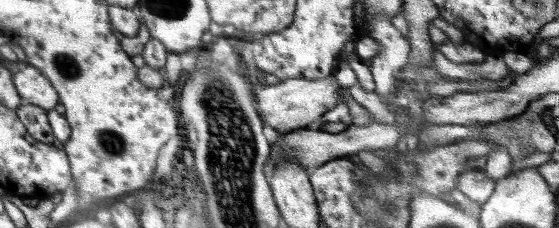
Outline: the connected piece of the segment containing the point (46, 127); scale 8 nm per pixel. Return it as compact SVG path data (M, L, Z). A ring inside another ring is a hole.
M31 103L23 104L23 106L17 108L17 111L26 127L30 129L30 133L35 136L35 139L45 144L54 145L58 143L50 119L50 111Z

